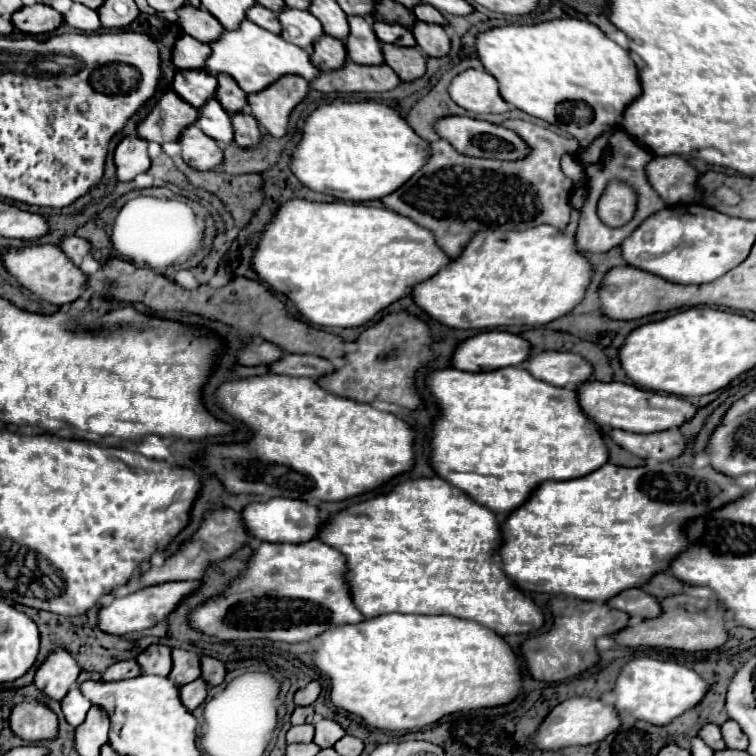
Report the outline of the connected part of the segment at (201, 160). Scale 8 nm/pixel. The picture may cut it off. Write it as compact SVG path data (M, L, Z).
M190 124L180 132L182 158L196 170L214 170L222 162L222 150L216 140L208 138L200 128Z

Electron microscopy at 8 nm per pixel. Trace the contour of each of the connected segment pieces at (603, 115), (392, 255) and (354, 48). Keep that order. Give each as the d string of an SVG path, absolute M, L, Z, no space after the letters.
M578 18L538 24L510 24L476 36L484 70L498 80L498 92L510 106L564 128L580 148L620 122L622 110L640 94L638 70L626 50L608 40L598 26Z
M292 198L292 200L284 202L284 204L280 204L276 208L276 212L272 214L272 218L268 220L268 224L264 226L264 230L260 234L260 240L258 240L258 248L254 250L254 254L250 258L250 268L258 274L258 278L272 292L276 292L280 296L286 296L292 302L292 306L296 308L296 314L298 314L300 320L304 320L308 324L316 324L316 326L354 328L354 326L364 326L364 324L372 322L380 314L380 310L384 310L394 300L406 296L406 292L410 290L410 286L414 286L416 282L422 282L422 280L430 278L432 274L436 274L448 262L450 262L450 258L436 246L432 232L428 232L426 228L420 228L410 218L398 216L396 212L392 212L388 208L382 208L382 206L366 206L366 204L356 204L356 202L308 202L308 200Z
M348 16L350 24L350 36L344 40L346 54L356 64L382 64L382 42L376 38L372 24L368 20L362 20L362 16Z

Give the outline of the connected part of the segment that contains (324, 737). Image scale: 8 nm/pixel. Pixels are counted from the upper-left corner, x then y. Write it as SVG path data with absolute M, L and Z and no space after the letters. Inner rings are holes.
M318 720L314 724L316 732L314 732L314 744L318 744L320 748L330 748L334 746L346 732L340 724L336 724L334 720Z

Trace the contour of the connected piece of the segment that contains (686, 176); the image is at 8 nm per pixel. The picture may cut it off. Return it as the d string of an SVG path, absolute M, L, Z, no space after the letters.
M654 156L646 164L646 178L668 206L692 204L698 198L698 172L680 156Z

